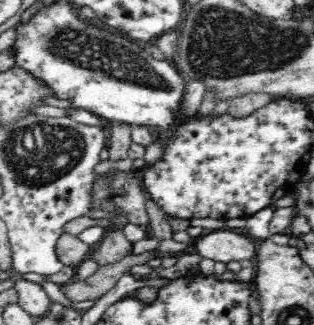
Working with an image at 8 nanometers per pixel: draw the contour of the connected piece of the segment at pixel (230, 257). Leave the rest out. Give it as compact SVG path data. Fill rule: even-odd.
M224 229L206 232L195 240L192 250L204 259L227 265L229 262L244 263L255 260L257 251L254 248L256 246L250 238Z

